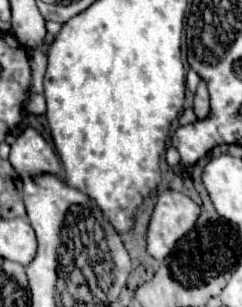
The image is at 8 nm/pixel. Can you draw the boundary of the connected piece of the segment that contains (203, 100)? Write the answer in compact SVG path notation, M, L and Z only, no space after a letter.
M201 80L195 92L195 102L193 102L193 110L197 114L197 118L207 118L209 114L209 94L207 94L207 86Z

